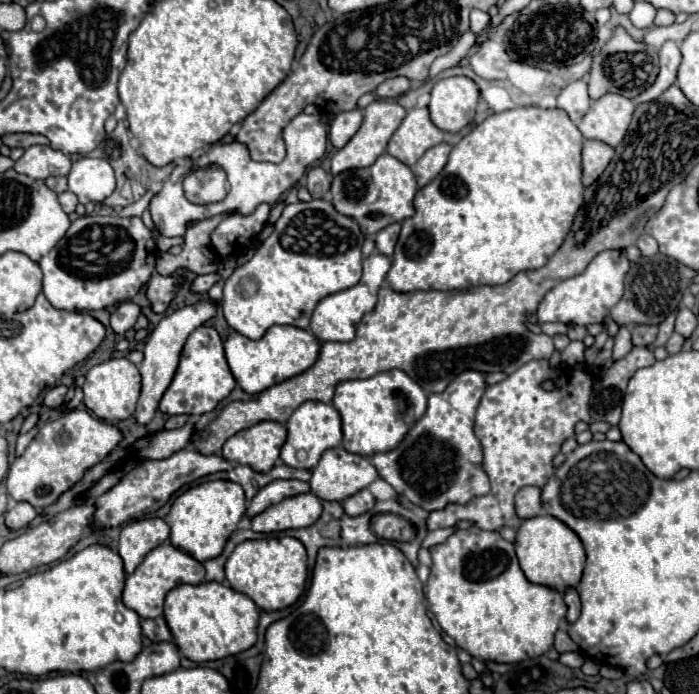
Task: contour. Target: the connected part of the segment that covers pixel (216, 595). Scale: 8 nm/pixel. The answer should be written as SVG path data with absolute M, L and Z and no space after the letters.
M206 581L198 585L182 583L166 595L164 607L166 623L174 635L176 645L184 655L196 663L224 659L250 649L256 643L258 607L244 593L234 591L226 583Z

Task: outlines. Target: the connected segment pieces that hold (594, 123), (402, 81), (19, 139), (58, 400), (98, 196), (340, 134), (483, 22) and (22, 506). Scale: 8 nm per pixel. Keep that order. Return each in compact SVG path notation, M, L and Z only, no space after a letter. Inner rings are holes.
M608 93L592 103L590 111L578 123L578 129L586 139L598 139L616 147L628 131L634 107L632 99Z
M392 77L380 83L380 87L376 87L376 95L380 99L396 99L398 95L404 95L408 89L410 89L410 81L406 77Z
M12 133L12 135L4 135L2 143L8 147L30 147L34 143L46 145L48 139L44 139L44 135L34 135L34 133Z
M56 385L56 387L48 389L48 393L44 395L44 405L60 407L62 403L64 403L64 385Z
M80 157L72 163L68 173L68 189L78 197L80 203L100 203L112 195L114 187L114 171L106 159Z
M360 109L338 113L330 121L330 141L332 141L332 145L336 149L344 147L344 143L348 143L348 139L352 139L352 135L360 129L360 123L362 123L362 111Z
M474 9L472 13L470 13L470 29L474 31L474 33L480 33L480 31L484 31L486 27L488 27L488 23L490 23L490 15L488 13L484 13L484 11L480 11L480 9Z
M20 501L6 511L6 525L10 529L24 529L34 517L36 517L36 509L30 503Z

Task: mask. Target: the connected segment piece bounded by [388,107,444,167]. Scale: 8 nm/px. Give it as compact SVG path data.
M428 107L422 109L410 109L404 117L402 125L396 129L388 143L388 153L396 157L398 161L412 167L424 151L438 145L444 137L444 131L440 131L428 113Z

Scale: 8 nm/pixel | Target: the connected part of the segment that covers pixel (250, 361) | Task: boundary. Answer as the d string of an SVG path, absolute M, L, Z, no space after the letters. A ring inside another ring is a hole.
M272 325L264 337L260 339L248 339L236 331L228 335L224 341L226 359L230 365L230 371L236 379L236 383L250 395L256 395L276 383L282 383L284 379L290 379L292 375L300 375L300 371L306 371L312 367L312 363L318 359L320 343L316 337L306 331L292 325Z

